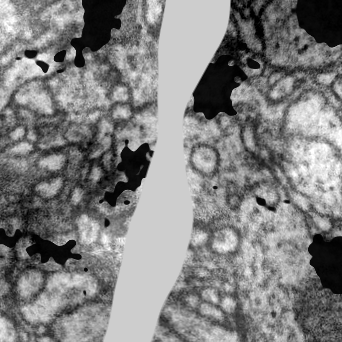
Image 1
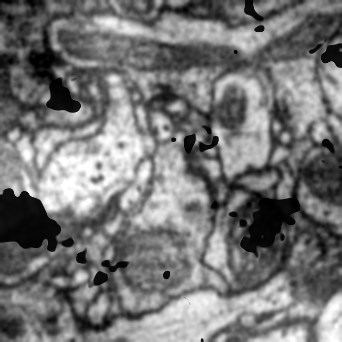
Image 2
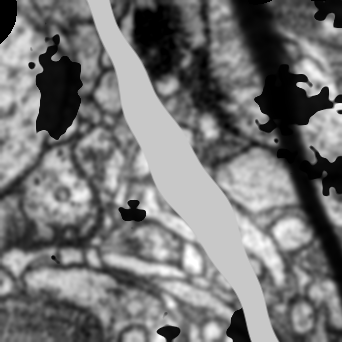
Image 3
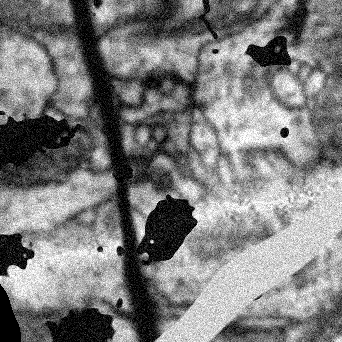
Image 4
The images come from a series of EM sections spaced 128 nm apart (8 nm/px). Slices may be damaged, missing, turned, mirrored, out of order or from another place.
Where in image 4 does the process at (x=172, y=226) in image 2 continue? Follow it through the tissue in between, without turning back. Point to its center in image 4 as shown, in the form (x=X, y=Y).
(x=202, y=248)

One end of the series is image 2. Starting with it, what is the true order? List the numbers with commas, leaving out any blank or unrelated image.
2, 4, 3, 1

